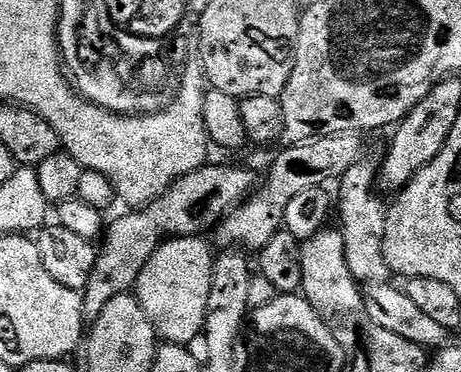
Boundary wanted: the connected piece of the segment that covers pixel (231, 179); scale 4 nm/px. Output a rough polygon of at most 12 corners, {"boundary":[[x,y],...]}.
{"boundary":[[210,162],[108,224],[83,292],[92,321],[171,239],[221,226],[257,190]]}

